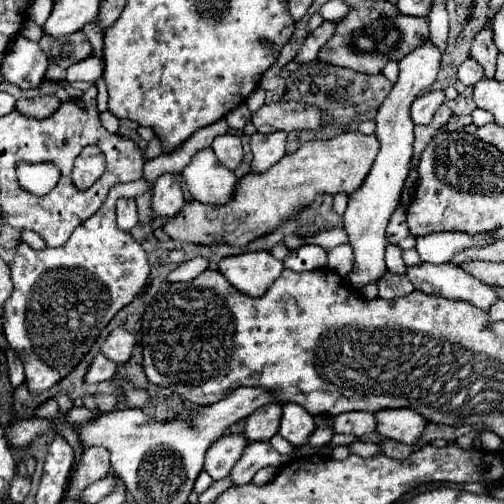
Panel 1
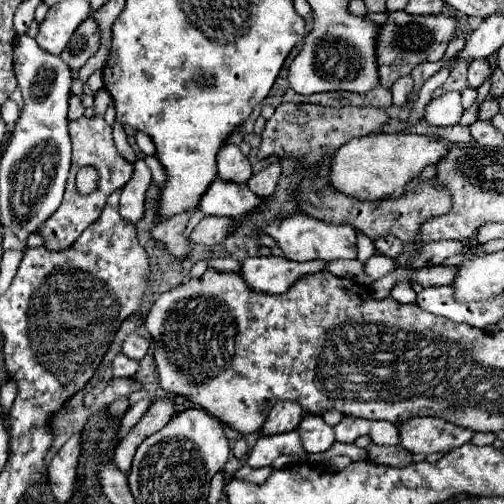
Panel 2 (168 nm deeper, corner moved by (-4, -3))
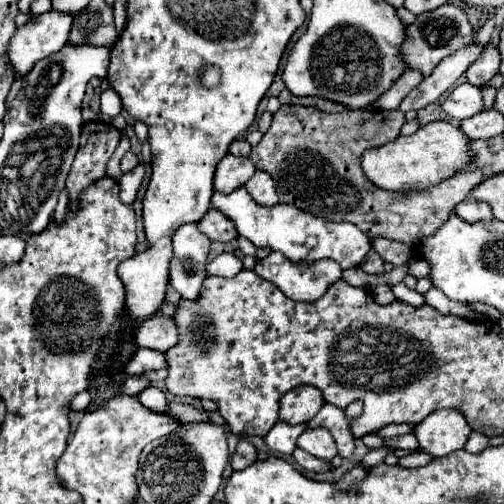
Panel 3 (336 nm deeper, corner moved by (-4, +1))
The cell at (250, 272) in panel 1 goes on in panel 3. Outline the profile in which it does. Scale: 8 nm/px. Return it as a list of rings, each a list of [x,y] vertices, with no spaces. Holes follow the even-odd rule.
[[[271,252],[267,258],[257,260],[255,272],[273,282],[287,298],[299,302],[313,302],[325,294],[325,290],[341,278],[341,266],[331,260],[319,260],[311,266],[295,266],[279,252]]]

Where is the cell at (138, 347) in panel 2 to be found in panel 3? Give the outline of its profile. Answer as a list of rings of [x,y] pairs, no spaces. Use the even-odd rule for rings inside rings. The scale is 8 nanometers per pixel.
[[[155,316],[137,328],[133,342],[137,348],[165,352],[177,344],[177,328],[169,316]]]

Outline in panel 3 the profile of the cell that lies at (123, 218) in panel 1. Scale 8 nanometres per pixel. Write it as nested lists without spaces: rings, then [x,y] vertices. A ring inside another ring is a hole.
[[[137,164],[137,168],[133,168],[131,172],[121,176],[119,188],[121,188],[121,202],[123,204],[131,206],[135,202],[135,196],[137,196],[137,190],[141,186],[143,176],[145,176],[145,166],[143,164]]]

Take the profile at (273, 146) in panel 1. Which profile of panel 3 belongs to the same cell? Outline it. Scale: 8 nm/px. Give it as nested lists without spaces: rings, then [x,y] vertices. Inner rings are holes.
[[[257,170],[249,178],[249,182],[245,184],[245,188],[253,196],[253,200],[259,202],[259,204],[263,204],[263,206],[271,206],[271,204],[279,202],[279,196],[277,196],[277,190],[275,190],[275,182],[273,182],[273,178],[267,172]]]

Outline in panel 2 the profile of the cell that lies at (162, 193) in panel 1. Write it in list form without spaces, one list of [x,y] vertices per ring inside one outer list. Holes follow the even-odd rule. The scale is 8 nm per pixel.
[[[177,214],[175,218],[169,220],[157,220],[151,230],[153,238],[163,242],[167,252],[179,260],[189,258],[193,246],[193,242],[183,234],[187,222],[189,222],[189,214]]]

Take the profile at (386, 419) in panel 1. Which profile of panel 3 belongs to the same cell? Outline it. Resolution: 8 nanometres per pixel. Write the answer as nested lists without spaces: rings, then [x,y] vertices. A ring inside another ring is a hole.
[[[437,410],[415,426],[419,448],[433,458],[447,456],[465,446],[471,428],[457,410]]]

